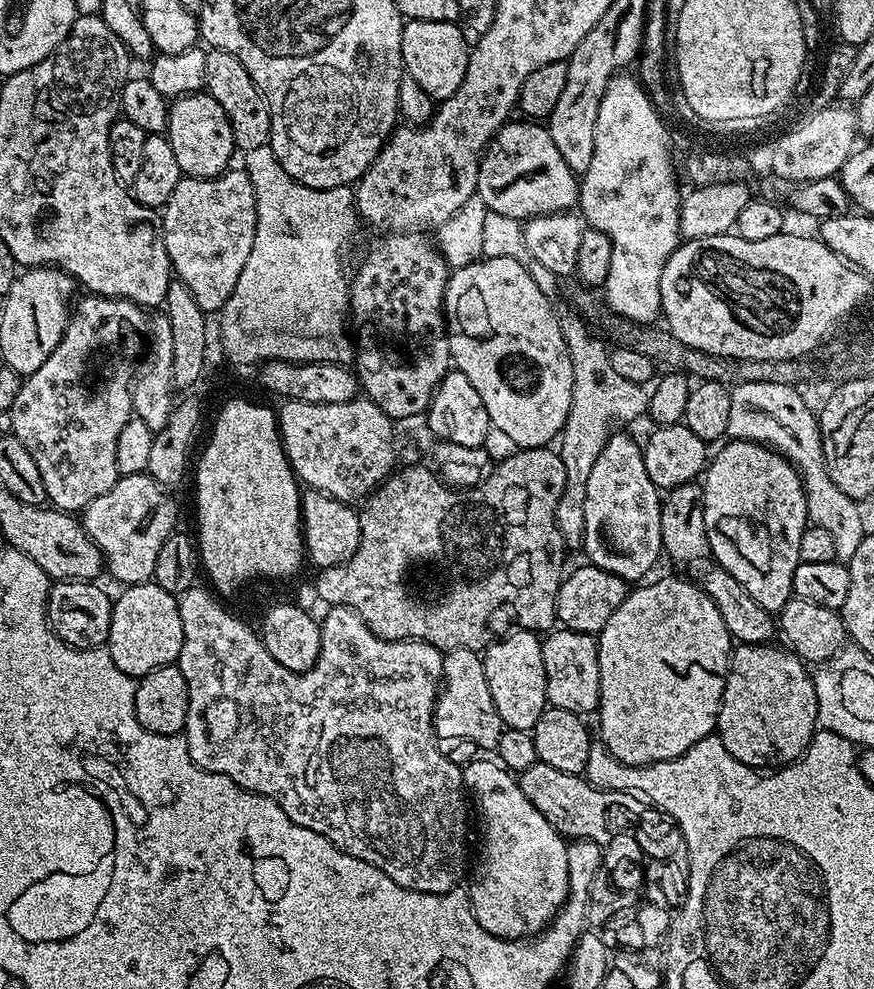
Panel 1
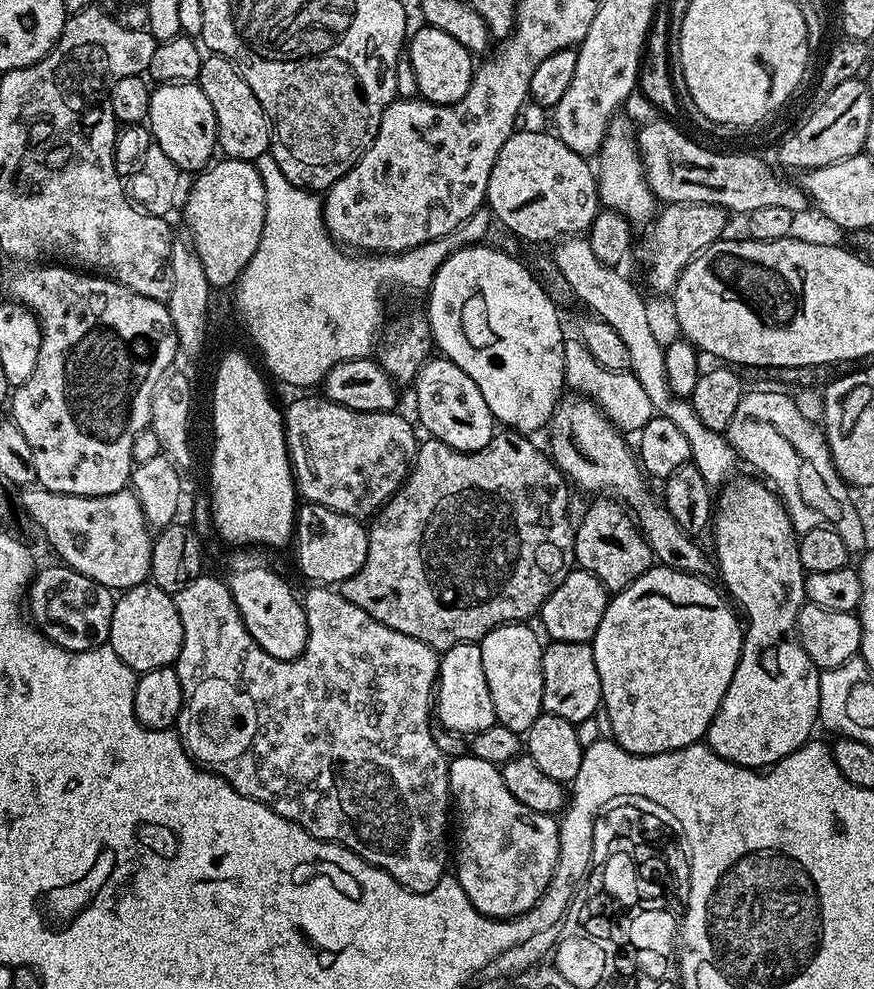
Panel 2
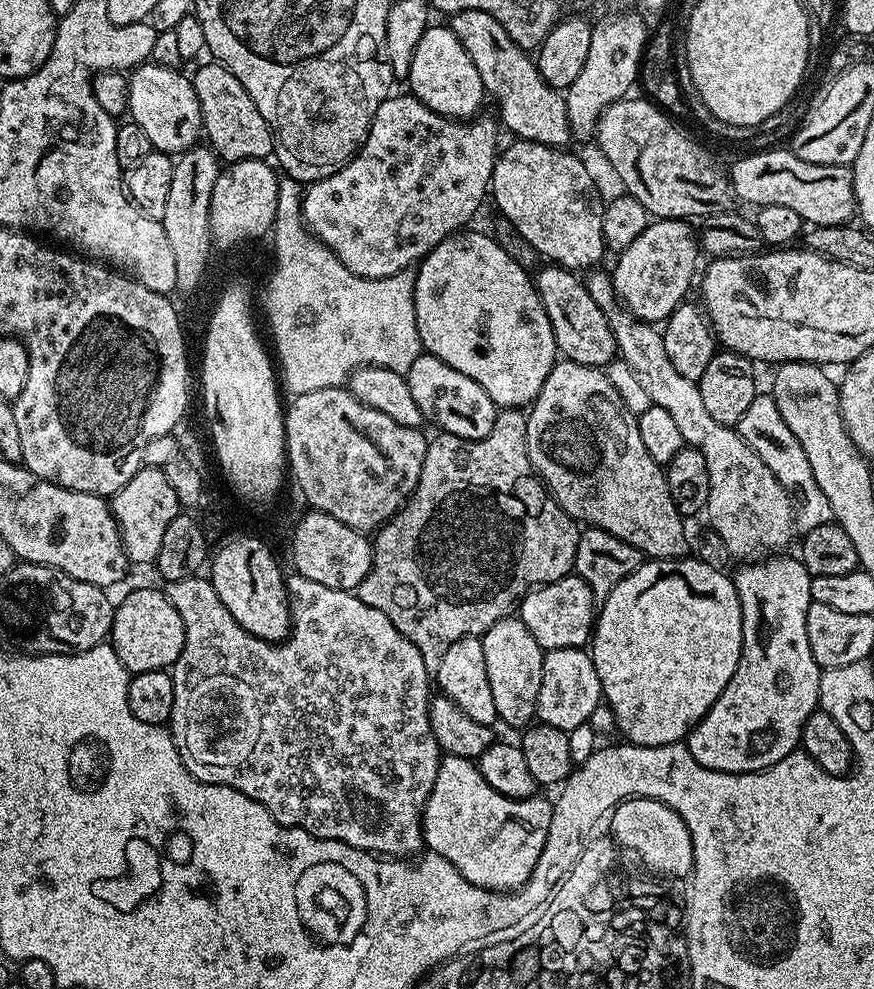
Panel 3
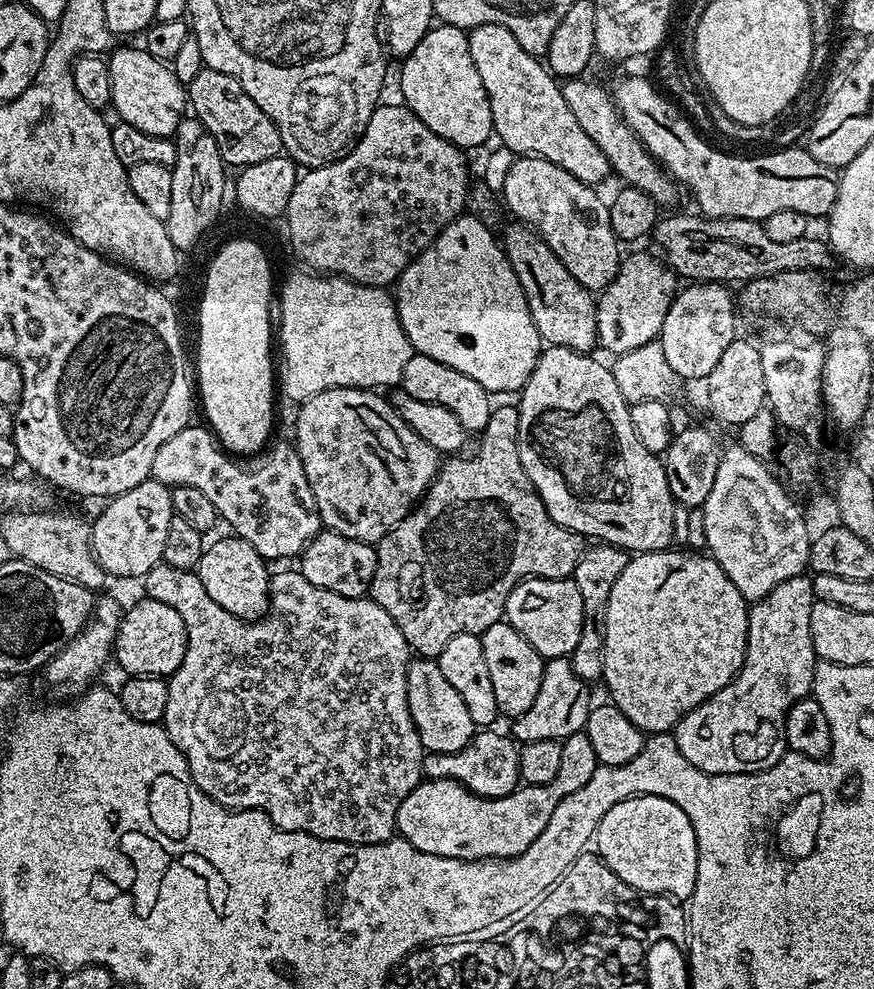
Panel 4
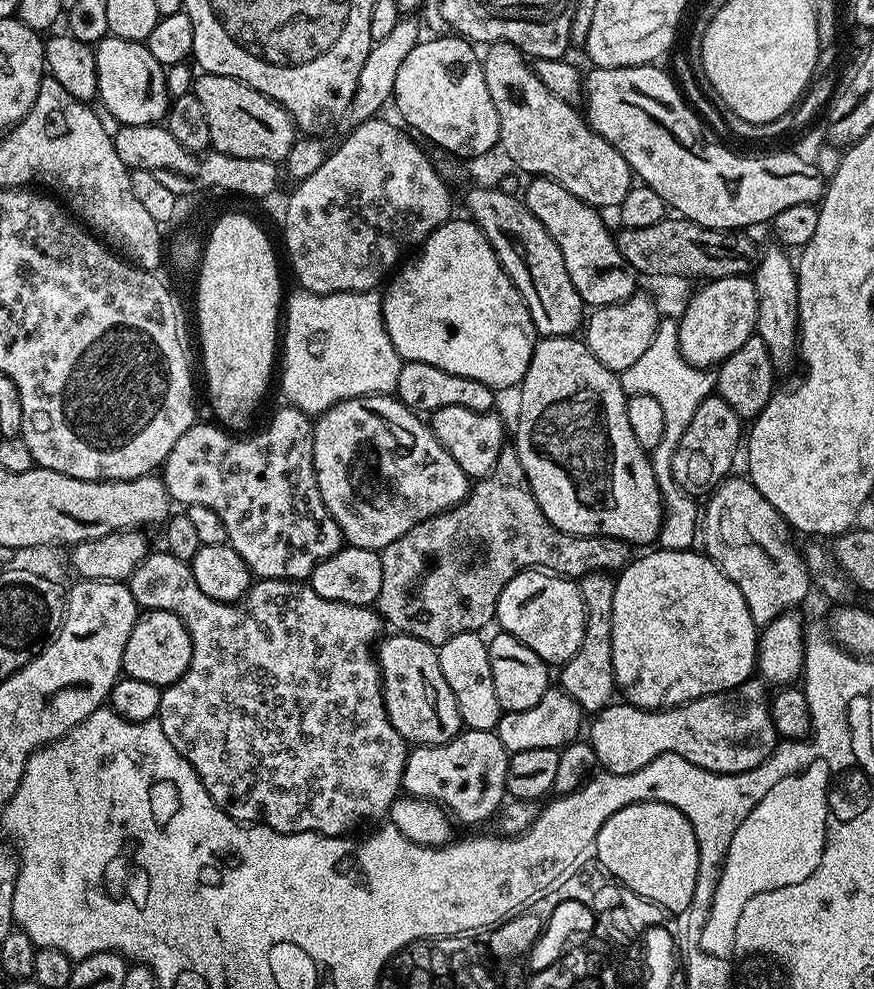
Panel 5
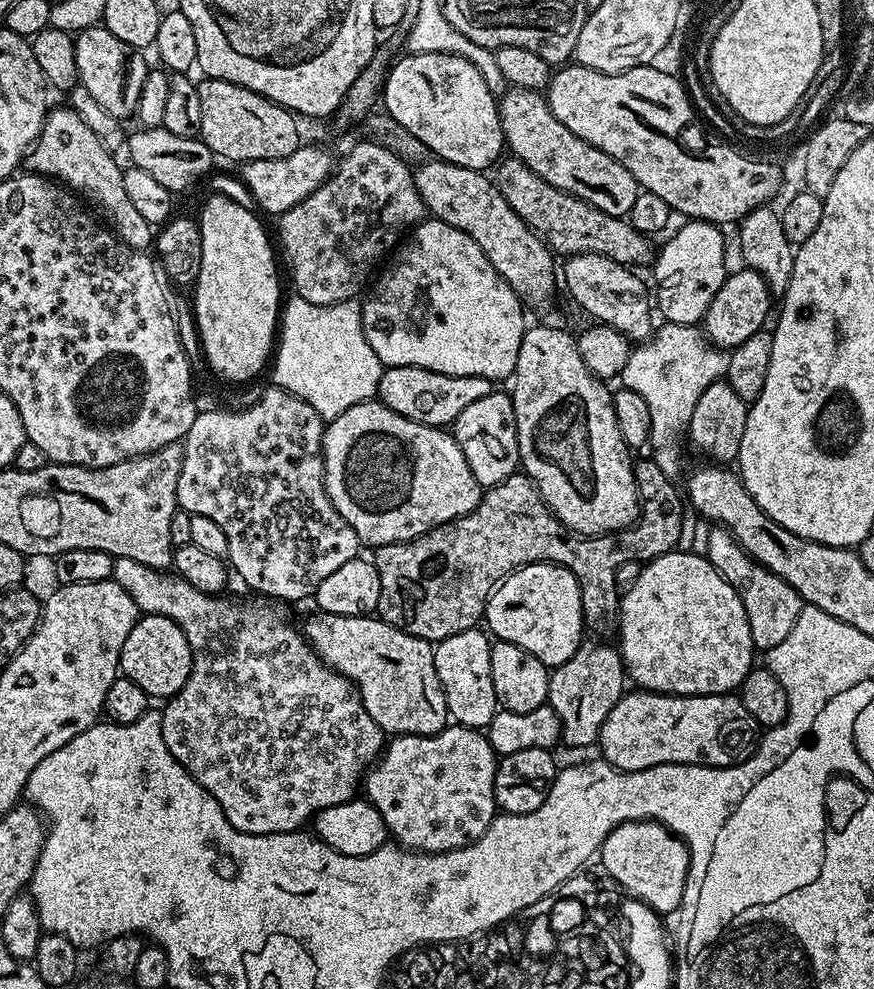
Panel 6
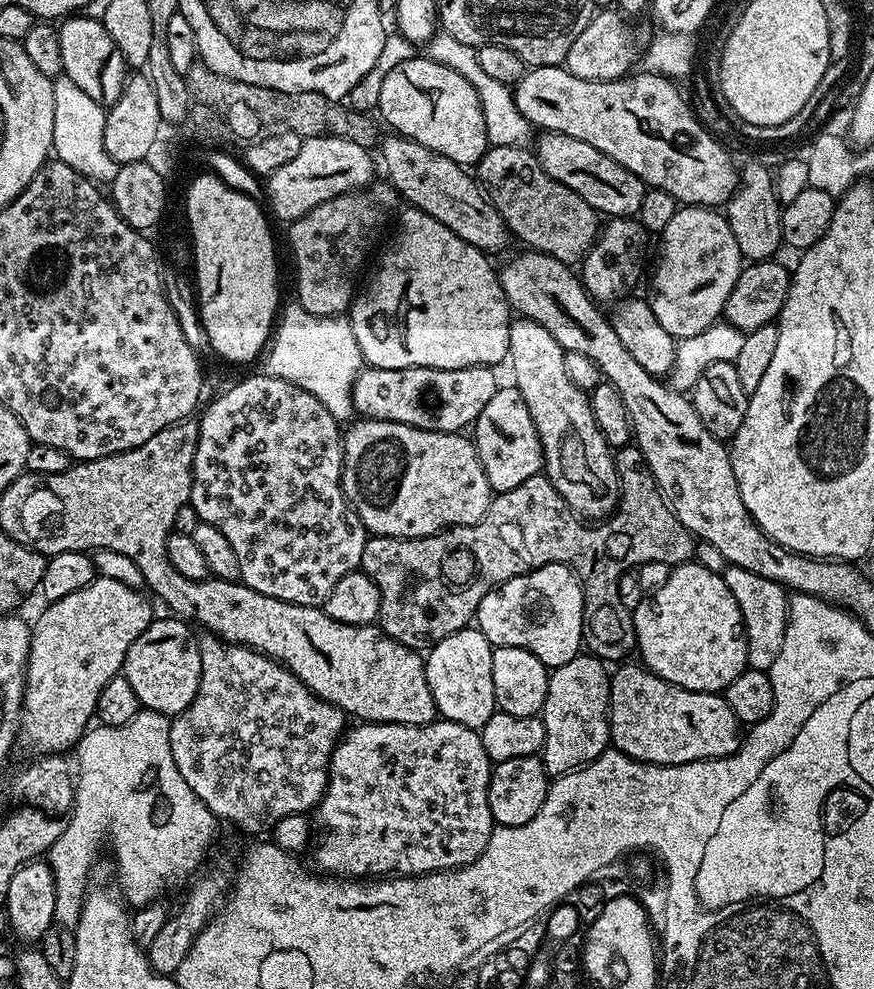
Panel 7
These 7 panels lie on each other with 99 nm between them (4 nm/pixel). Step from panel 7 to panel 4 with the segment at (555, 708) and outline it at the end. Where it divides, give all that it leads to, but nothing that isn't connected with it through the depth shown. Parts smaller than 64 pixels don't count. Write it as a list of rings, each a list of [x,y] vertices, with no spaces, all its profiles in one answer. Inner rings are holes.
[[[596,542],[585,547],[582,558],[578,558],[578,566],[572,571],[570,579],[578,586],[578,594],[582,594],[582,638],[578,638],[578,646],[574,646],[570,659],[574,674],[585,682],[599,681],[603,677],[606,606],[610,602],[610,590],[614,590],[614,582],[618,582],[622,570],[626,570],[629,559],[629,553],[623,549]]]

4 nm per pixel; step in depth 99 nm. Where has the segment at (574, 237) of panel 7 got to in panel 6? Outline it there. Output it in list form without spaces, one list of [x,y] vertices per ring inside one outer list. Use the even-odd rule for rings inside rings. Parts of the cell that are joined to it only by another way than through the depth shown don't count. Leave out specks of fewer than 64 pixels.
[[[501,159],[495,172],[494,183],[500,189],[502,198],[510,202],[510,210],[514,210],[514,214],[518,214],[518,218],[522,218],[526,226],[530,226],[536,235],[541,236],[557,257],[567,258],[589,252],[602,254],[614,262],[629,266],[653,263],[653,241],[634,230],[627,219],[606,214],[590,206],[585,200],[579,200],[568,192],[560,192],[558,186],[550,186],[546,178],[538,178],[538,174],[530,170],[530,166],[518,159]]]

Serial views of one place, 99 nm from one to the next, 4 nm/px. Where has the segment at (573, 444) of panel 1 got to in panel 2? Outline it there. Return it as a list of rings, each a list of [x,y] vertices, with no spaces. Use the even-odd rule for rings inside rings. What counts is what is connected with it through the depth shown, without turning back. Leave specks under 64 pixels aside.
[[[578,338],[564,341],[564,379],[573,393],[591,400],[607,416],[613,428],[619,428],[625,434],[639,433],[646,422],[653,418],[654,409],[650,398],[646,395],[646,390],[642,390],[642,382],[638,382],[632,371],[606,370]]]

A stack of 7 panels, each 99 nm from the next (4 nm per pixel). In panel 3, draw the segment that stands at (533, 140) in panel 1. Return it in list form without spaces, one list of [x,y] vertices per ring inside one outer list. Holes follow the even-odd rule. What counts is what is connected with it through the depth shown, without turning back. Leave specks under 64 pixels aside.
[[[529,140],[511,141],[508,149],[501,151],[496,157],[496,165],[492,171],[490,185],[491,199],[496,199],[496,212],[505,216],[513,223],[522,237],[539,252],[548,262],[569,270],[592,270],[606,255],[604,239],[602,238],[602,214],[605,201],[600,200],[600,192],[588,173],[588,168],[576,156],[571,156],[568,150],[552,148],[548,144],[539,144]]]

